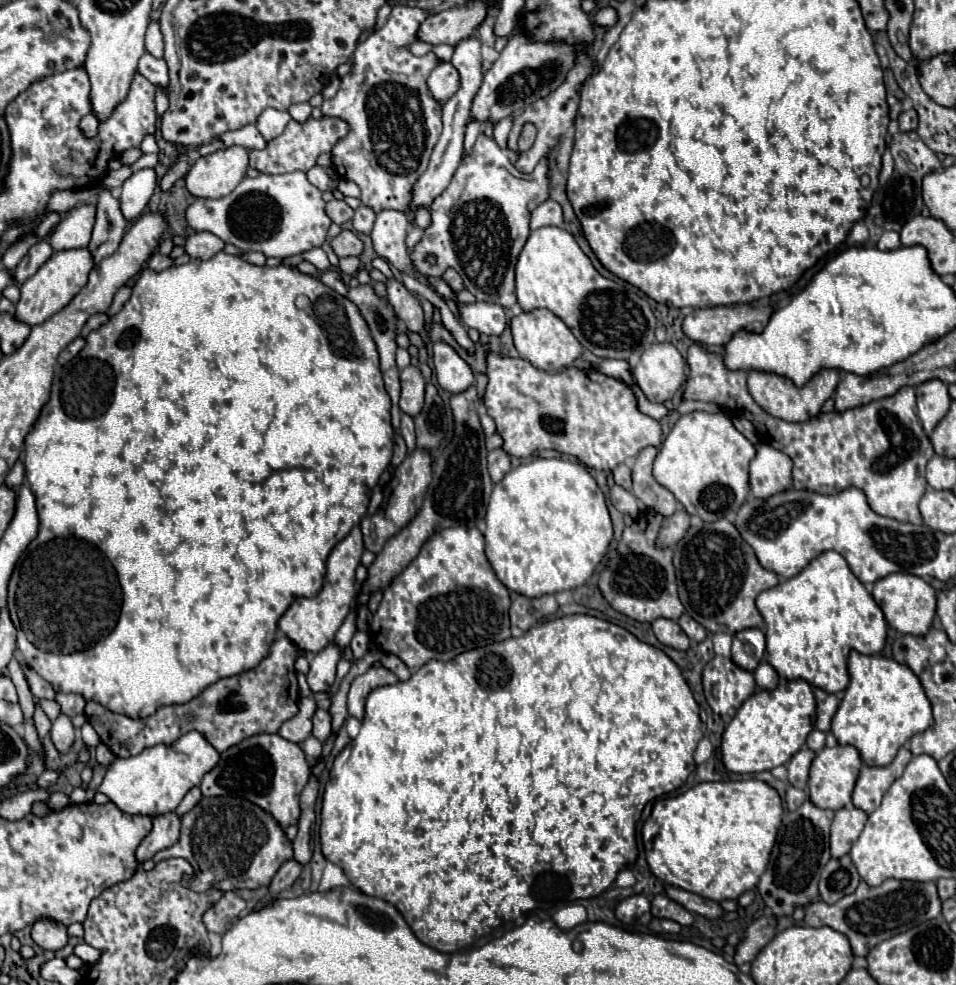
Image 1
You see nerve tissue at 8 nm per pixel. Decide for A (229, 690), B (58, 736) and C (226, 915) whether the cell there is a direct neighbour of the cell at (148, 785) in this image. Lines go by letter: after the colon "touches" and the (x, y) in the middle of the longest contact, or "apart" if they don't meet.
A: touches (174, 741)
B: apart
C: apart

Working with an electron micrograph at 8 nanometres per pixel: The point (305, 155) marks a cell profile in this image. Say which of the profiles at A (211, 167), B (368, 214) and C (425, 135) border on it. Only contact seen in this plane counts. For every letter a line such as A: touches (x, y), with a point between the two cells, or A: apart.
A: touches (249, 159)
B: apart
C: touches (345, 123)

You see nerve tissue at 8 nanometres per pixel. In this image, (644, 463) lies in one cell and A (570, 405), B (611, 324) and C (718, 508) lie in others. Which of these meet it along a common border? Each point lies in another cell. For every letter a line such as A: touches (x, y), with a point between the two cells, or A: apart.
A: touches (643, 448)
B: apart
C: touches (660, 483)

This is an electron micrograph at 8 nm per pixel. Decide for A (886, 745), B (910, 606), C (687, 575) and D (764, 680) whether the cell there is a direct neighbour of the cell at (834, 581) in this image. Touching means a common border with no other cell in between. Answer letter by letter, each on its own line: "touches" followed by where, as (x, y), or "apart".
A: touches (848, 659)
B: touches (878, 606)
C: touches (757, 608)
D: touches (773, 668)

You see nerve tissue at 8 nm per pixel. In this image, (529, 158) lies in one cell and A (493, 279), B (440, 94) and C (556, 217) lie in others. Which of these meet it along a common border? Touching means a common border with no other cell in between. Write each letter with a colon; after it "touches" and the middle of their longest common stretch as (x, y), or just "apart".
A: touches (524, 151)
B: apart
C: apart

